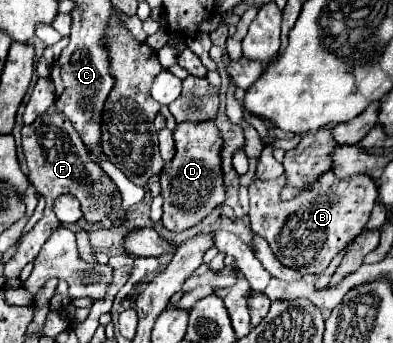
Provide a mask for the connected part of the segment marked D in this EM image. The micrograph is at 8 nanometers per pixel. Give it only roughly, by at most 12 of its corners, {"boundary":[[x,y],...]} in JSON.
{"boundary":[[214,120],[174,128],[162,224],[182,232],[226,200]]}

